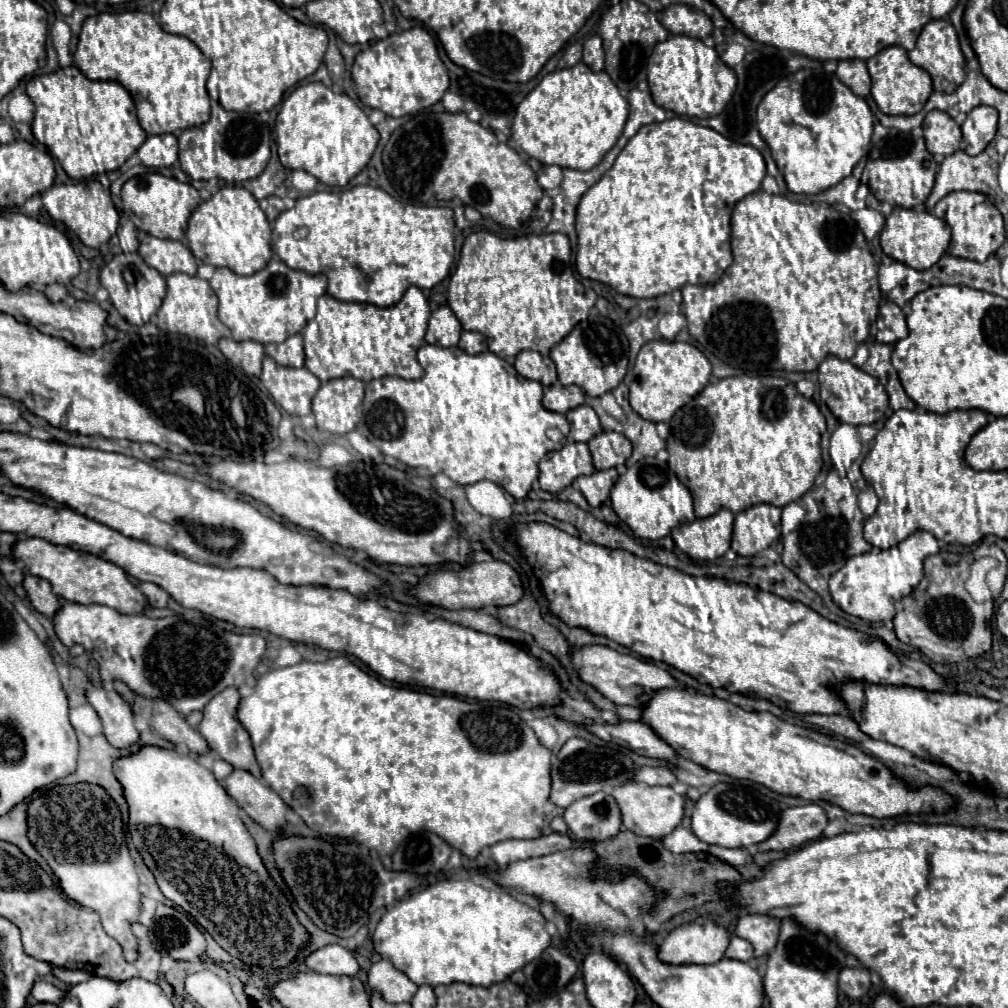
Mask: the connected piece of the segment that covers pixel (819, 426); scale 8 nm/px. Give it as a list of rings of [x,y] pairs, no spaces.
[[[741,374],[738,376],[730,376],[730,378],[722,378],[718,382],[712,382],[708,384],[696,398],[692,398],[684,410],[680,408],[674,418],[672,418],[672,428],[670,428],[670,436],[666,440],[666,450],[670,454],[668,458],[668,466],[672,468],[672,472],[680,478],[680,482],[690,490],[692,494],[692,500],[694,500],[694,512],[696,512],[696,518],[704,518],[704,516],[712,516],[714,512],[718,512],[720,508],[728,508],[732,512],[740,512],[744,508],[750,508],[752,504],[774,504],[778,508],[786,506],[788,502],[796,502],[800,500],[808,488],[814,484],[814,478],[816,474],[822,470],[822,454],[820,454],[820,436],[827,431],[827,425],[824,416],[820,414],[818,406],[804,398],[796,386],[784,378],[778,378],[778,376],[751,376],[748,374]]]

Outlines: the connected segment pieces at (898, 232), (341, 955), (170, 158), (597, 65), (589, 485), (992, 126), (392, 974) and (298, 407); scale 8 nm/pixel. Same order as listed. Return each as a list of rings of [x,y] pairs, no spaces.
[[[894,208],[892,214],[886,218],[886,224],[880,234],[882,250],[890,258],[914,270],[926,270],[932,264],[936,264],[940,256],[946,252],[948,244],[950,244],[950,228],[944,220],[936,218],[930,212],[916,212],[916,210],[906,210],[906,208]]]
[[[328,944],[324,948],[318,948],[310,956],[306,956],[304,964],[314,972],[332,976],[342,976],[342,974],[354,976],[358,972],[356,958],[340,944]]]
[[[174,134],[148,136],[136,154],[148,168],[172,166],[178,158],[178,140]]]
[[[590,36],[584,42],[584,58],[582,62],[590,66],[592,70],[602,70],[604,68],[604,48],[602,48],[602,38],[600,36]]]
[[[608,468],[608,470],[596,470],[590,476],[578,476],[578,488],[582,490],[584,498],[588,500],[588,504],[592,508],[598,508],[608,496],[610,496],[610,488],[614,486],[614,482],[618,480],[618,472],[616,468]]]
[[[976,106],[962,124],[964,152],[970,156],[980,154],[996,136],[998,112],[992,106]]]
[[[386,958],[372,964],[368,972],[368,986],[388,1002],[410,1002],[418,990],[418,986]]]
[[[270,356],[264,358],[260,380],[275,404],[294,416],[310,414],[310,402],[320,388],[320,380],[308,368],[286,368]]]

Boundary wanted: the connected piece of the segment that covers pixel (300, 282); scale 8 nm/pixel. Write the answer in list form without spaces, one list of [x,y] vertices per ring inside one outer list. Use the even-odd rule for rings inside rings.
[[[274,258],[252,276],[238,276],[230,268],[216,268],[210,286],[220,300],[218,316],[230,328],[234,340],[270,344],[284,342],[288,336],[302,332],[306,322],[316,316],[316,300],[326,292],[326,276],[292,270]]]

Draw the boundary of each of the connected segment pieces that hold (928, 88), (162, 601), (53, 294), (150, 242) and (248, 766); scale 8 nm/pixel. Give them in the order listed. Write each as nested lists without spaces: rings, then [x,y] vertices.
[[[888,46],[872,56],[866,64],[872,76],[872,98],[884,114],[916,114],[924,108],[928,96],[932,94],[932,78],[928,72],[908,60],[904,48]]]
[[[142,582],[140,590],[142,590],[142,594],[148,598],[150,606],[154,606],[154,608],[164,608],[164,606],[168,604],[168,598],[170,598],[170,596],[168,596],[168,592],[162,590],[160,586],[156,586],[156,584],[152,584],[152,582]]]
[[[52,284],[52,286],[48,286],[48,288],[44,290],[44,294],[46,294],[46,298],[52,300],[52,302],[62,302],[62,300],[66,300],[66,298],[70,296],[70,294],[68,294],[68,288],[62,286],[62,284]]]
[[[146,234],[140,240],[138,254],[148,266],[156,268],[162,276],[174,272],[196,274],[196,258],[180,240],[162,240]]]
[[[224,688],[224,692],[216,694],[206,706],[204,706],[204,718],[202,722],[198,724],[198,732],[206,738],[210,750],[214,750],[222,760],[226,760],[228,764],[232,764],[234,768],[242,768],[242,770],[248,770],[252,772],[256,778],[262,778],[262,772],[260,772],[260,766],[254,758],[254,750],[252,750],[252,744],[250,744],[250,736],[248,732],[242,728],[242,724],[234,718],[234,712],[236,712],[236,706],[240,702],[240,694],[236,688]]]

